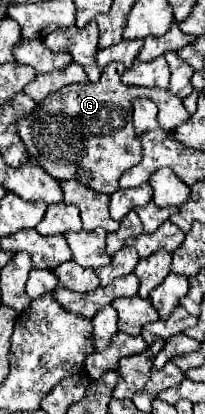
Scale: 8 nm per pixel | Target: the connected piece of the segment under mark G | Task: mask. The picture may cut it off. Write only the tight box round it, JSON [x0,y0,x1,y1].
[17,62,189,194]

